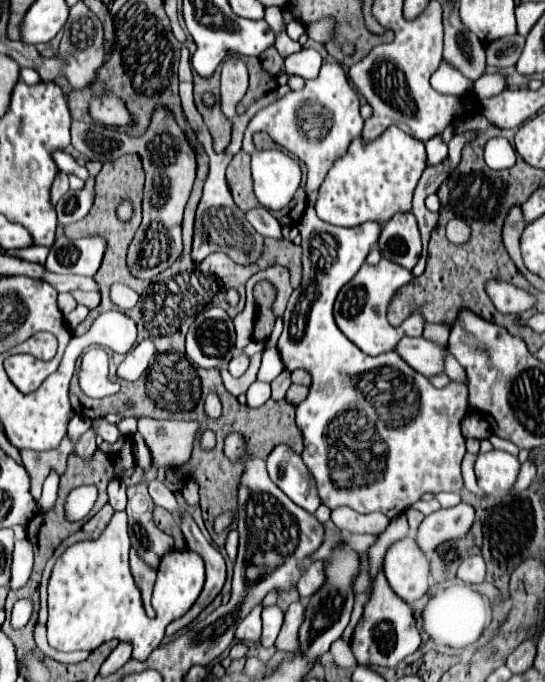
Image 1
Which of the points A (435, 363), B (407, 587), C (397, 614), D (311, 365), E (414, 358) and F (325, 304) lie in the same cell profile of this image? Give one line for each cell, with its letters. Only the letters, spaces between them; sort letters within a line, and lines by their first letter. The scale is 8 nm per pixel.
A E
B
C
D F

